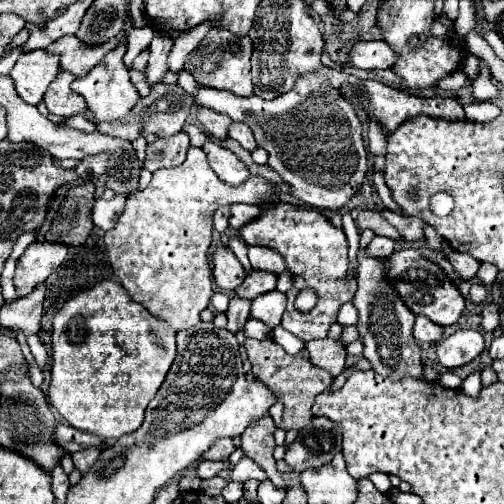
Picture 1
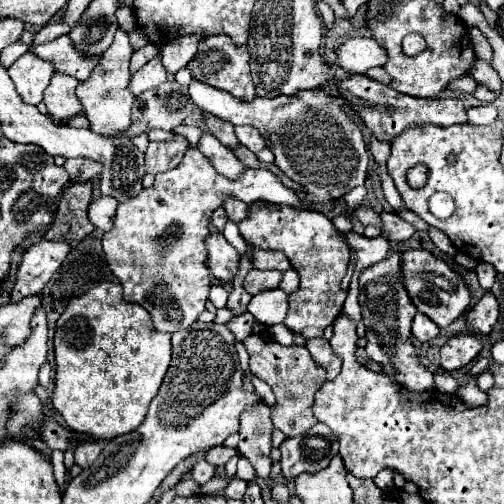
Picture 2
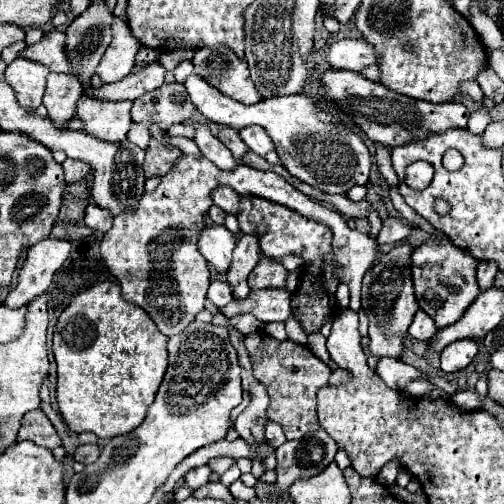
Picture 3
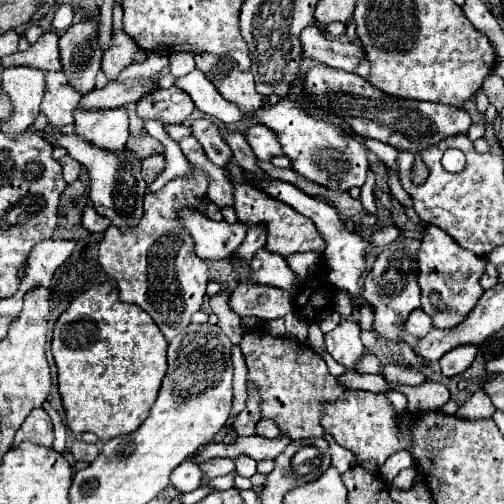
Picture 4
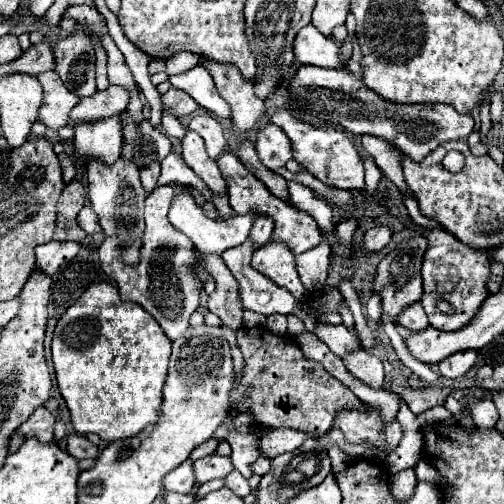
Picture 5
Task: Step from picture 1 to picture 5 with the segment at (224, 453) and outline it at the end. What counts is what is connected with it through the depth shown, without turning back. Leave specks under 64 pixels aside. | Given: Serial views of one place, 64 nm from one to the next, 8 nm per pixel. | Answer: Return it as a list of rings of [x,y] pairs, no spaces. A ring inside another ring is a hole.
[[[210,454],[198,462],[194,462],[196,484],[204,484],[212,478],[224,478],[232,470],[232,460],[228,456]]]

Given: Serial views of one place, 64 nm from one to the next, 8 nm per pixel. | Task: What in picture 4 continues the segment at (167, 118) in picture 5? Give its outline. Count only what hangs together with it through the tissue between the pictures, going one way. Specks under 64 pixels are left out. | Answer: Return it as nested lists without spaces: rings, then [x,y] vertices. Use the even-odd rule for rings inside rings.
[[[166,124],[164,130],[166,130],[166,134],[168,134],[170,138],[174,138],[176,142],[180,142],[184,136],[188,136],[188,134],[192,132],[190,126],[184,126],[184,124]]]

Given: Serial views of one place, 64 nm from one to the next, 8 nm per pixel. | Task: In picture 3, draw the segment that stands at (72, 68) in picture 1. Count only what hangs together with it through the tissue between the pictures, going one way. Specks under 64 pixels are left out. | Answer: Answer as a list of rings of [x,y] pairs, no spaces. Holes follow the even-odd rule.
[[[60,30],[46,32],[40,42],[22,50],[18,54],[18,58],[44,64],[50,68],[50,72],[68,72],[68,74],[72,72],[68,68],[66,56],[64,56],[64,32],[60,32]]]

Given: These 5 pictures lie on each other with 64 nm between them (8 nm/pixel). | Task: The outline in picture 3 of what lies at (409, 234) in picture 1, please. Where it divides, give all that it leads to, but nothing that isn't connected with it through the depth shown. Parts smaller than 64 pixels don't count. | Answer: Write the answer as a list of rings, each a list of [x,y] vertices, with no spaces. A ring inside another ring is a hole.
[[[386,218],[384,222],[382,222],[382,230],[380,230],[380,234],[376,236],[376,240],[378,240],[378,244],[396,244],[396,242],[400,242],[400,240],[404,240],[406,236],[410,234],[410,226],[404,226],[400,220],[396,220],[396,218]]]

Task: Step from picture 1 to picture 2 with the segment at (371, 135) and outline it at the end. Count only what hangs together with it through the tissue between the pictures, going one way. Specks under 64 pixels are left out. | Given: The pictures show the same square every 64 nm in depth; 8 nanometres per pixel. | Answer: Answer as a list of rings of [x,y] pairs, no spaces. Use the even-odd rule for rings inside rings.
[[[371,137],[369,150],[378,164],[386,163],[389,159],[391,143]]]

